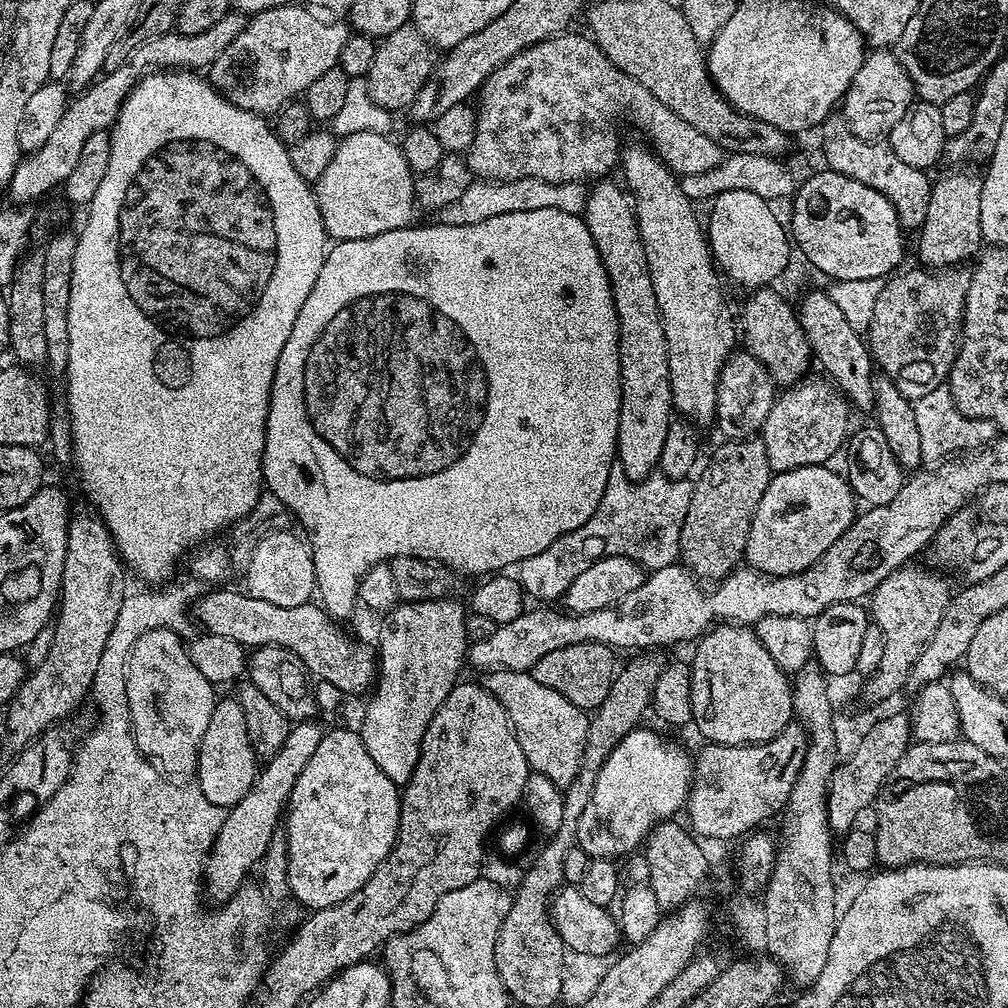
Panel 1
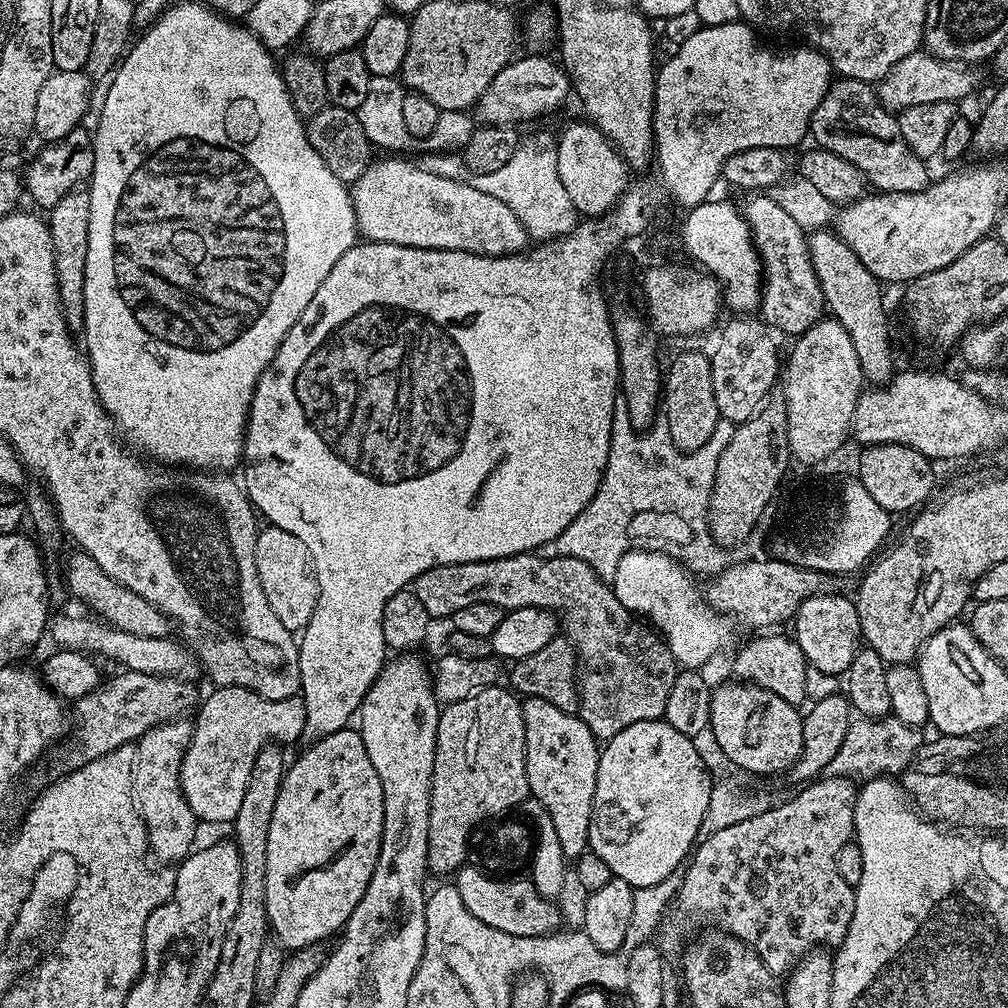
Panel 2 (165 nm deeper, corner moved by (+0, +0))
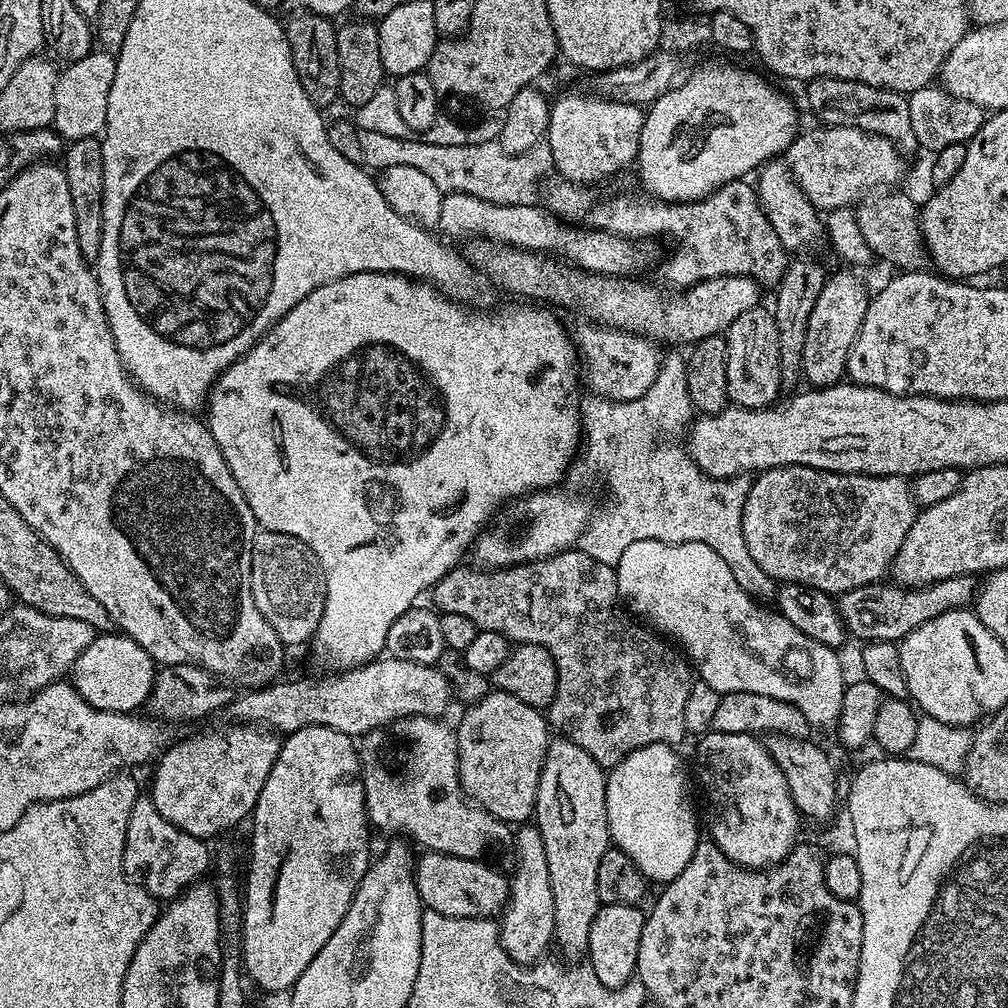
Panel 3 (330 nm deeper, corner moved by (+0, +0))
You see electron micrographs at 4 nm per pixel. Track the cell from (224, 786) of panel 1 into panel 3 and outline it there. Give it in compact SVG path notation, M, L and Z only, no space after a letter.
M232 722L229 728L200 732L197 736L188 736L185 740L178 741L177 744L175 741L164 749L154 764L156 773L152 776L150 795L158 814L162 814L166 822L174 822L174 826L186 830L186 834L205 842L243 820L245 823L256 809L258 794L262 794L262 786L266 786L266 778L278 758L281 743L281 737L275 731L265 730L248 722Z

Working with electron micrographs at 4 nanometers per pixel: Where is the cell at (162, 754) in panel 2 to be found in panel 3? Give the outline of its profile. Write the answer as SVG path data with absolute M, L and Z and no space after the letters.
M144 794L131 801L124 843L124 870L129 880L139 884L157 901L176 899L189 886L197 883L207 868L209 871L208 847L205 841L174 826L174 822L166 822L166 818L158 814L151 795Z

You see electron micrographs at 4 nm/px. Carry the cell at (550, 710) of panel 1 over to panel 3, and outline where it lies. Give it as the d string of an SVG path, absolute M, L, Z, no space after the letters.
M556 738L548 745L548 753L538 782L534 827L542 834L546 846L546 870L550 870L550 891L554 894L555 947L560 947L568 956L583 957L588 950L590 926L600 909L598 898L598 862L610 847L608 819L606 818L605 769L600 767L582 746L563 738Z

